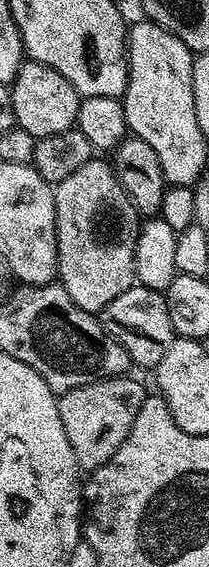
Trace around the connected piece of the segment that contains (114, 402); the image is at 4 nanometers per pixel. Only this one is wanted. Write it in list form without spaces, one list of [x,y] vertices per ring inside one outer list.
[[[131,378],[93,381],[89,385],[64,391],[58,396],[65,437],[69,437],[69,445],[73,445],[73,457],[77,457],[84,472],[96,471],[109,462],[113,453],[121,449],[125,437],[129,437],[129,429],[133,429],[133,421],[145,398],[142,385]]]

